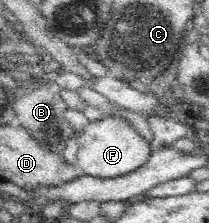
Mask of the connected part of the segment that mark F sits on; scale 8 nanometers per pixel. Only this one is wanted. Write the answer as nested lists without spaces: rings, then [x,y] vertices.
[[[112,116],[88,122],[78,131],[79,150],[75,161],[86,175],[98,179],[114,179],[134,172],[151,156],[150,141],[136,131],[128,120]]]

